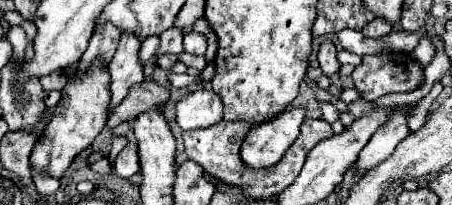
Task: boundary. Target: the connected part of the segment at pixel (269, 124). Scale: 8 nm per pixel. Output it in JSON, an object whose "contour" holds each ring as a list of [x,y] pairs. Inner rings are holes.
{"contour":[[[288,106],[280,116],[254,124],[240,150],[244,162],[256,168],[276,164],[296,142],[304,116],[306,110],[302,106]]]}

